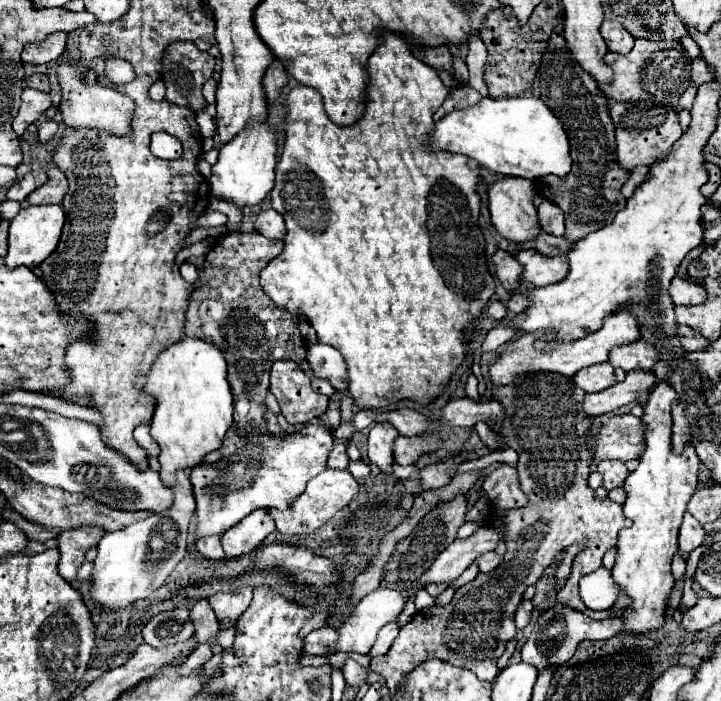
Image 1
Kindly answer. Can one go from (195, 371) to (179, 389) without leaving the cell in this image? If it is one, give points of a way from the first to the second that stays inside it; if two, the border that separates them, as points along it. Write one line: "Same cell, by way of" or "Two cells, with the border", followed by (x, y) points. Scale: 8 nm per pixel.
Same cell, by way of (190, 382)

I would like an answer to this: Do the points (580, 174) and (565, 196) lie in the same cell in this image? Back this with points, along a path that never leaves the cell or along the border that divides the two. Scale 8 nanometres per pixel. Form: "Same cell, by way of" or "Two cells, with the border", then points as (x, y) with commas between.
Same cell, by way of (572, 184)

